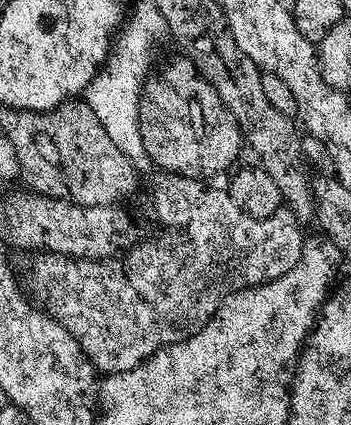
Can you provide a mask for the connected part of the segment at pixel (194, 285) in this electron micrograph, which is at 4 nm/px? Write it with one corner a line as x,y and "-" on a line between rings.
160,173
157,176
157,179
152,183
152,211
156,214
157,221
162,226
168,227
168,239
160,239
157,243
141,241
135,247
128,248
126,253
121,253
110,259
72,259
69,255
40,253
33,258
36,260
32,263
32,272
28,275
28,283
26,279
26,287
30,292
31,298
39,304
50,318
58,321
79,341
81,349
86,353
86,357
96,366
97,372
101,376
126,373
138,366
142,361
149,359
158,349
169,347
172,343
188,339
194,333
198,333
198,329
205,327
214,317
214,313
220,308
220,302
223,299
247,287
260,287
263,283
274,281
278,277
282,277
282,273
290,273
290,269
294,269
294,265
298,265
300,254
304,248
306,235
305,232
300,232
303,231
302,224
287,209
275,211
274,214
265,219
255,219
247,215
242,209
238,209
238,205
234,205
234,201
228,196
227,190
220,188
219,191
216,187
208,187
212,185
207,182
199,179
187,179
185,175

